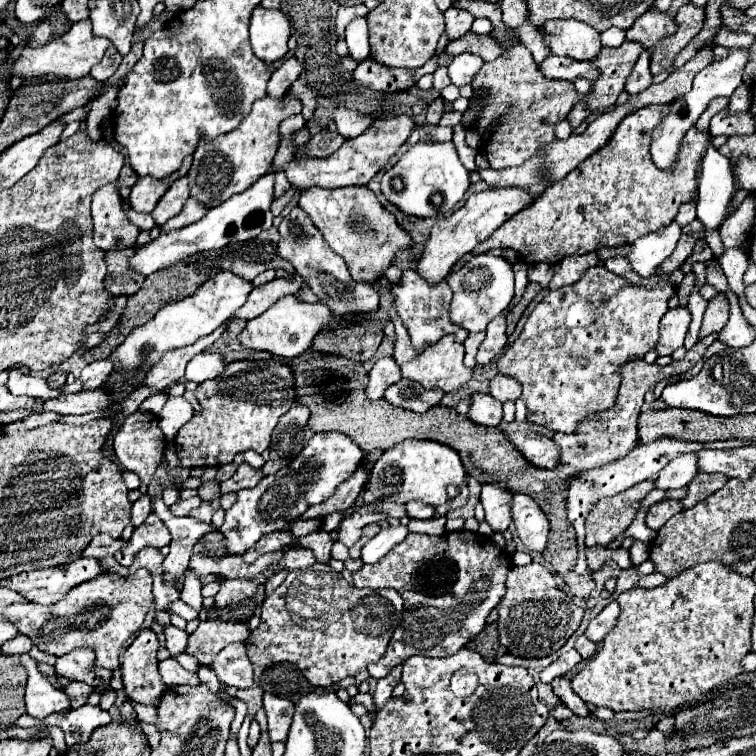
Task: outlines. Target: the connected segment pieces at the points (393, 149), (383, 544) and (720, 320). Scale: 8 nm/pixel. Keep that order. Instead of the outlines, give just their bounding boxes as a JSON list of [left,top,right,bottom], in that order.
[[286,114,414,192],[362,524,406,564],[700,294,730,338]]

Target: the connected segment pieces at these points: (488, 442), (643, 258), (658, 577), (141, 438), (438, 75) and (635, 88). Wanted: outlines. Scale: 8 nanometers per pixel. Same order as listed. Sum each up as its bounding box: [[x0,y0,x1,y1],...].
[[288,350,594,598],[626,222,682,278],[634,574,668,588],[114,412,166,494],[434,66,450,90],[626,48,652,94]]

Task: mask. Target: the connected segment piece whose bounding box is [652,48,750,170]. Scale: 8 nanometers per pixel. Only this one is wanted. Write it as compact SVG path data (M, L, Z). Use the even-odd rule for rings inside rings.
M730 48L728 56L724 60L716 60L716 62L708 64L704 70L700 70L694 78L692 90L674 102L668 116L662 118L662 122L656 126L656 130L652 134L652 160L654 160L654 164L658 164L658 168L664 168L664 170L672 168L682 136L686 134L686 130L690 126L696 124L696 120L706 110L710 100L716 96L730 96L742 84L742 72L748 62L748 52L750 52L748 48Z

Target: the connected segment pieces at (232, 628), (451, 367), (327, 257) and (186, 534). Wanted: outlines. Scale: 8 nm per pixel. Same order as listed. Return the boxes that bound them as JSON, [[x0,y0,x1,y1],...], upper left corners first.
[[186,620,250,664],[380,288,472,392],[278,208,378,316],[152,486,214,580]]

